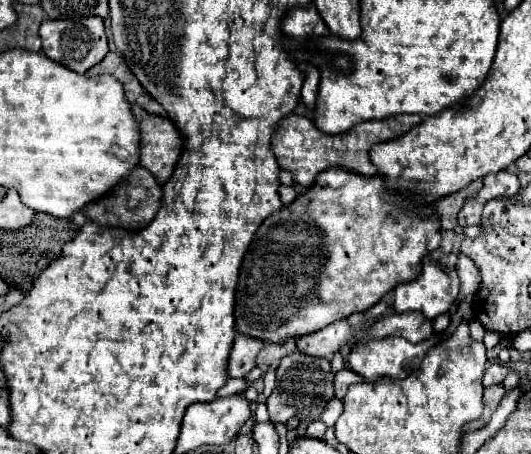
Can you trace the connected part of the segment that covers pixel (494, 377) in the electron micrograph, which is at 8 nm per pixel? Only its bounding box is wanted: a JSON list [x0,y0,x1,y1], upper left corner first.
[484,364,506,386]

